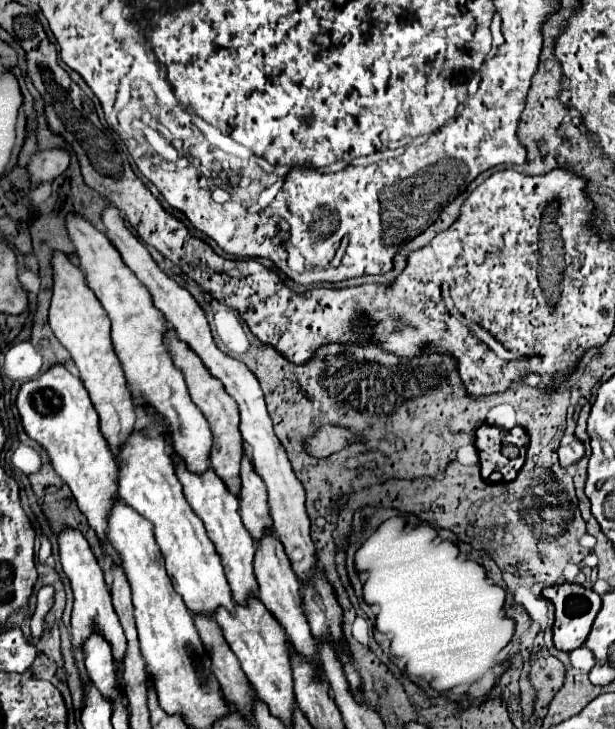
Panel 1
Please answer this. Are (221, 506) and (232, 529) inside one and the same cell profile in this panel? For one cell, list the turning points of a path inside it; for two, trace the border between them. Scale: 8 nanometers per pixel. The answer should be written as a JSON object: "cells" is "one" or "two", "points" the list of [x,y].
{"cells":"one","points":[[222,517]]}

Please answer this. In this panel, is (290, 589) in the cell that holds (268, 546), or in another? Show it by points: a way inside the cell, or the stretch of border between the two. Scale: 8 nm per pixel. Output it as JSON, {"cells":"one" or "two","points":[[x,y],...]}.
{"cells":"one","points":[[282,580],[292,585]]}

